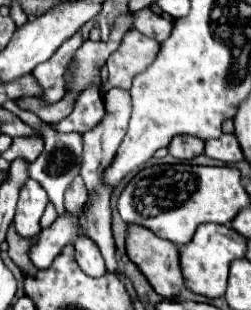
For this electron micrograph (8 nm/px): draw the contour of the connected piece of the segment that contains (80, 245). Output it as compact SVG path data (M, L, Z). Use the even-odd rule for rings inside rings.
M79 236L75 240L75 260L81 270L91 278L99 278L105 274L105 262L101 258L101 252L87 236Z

